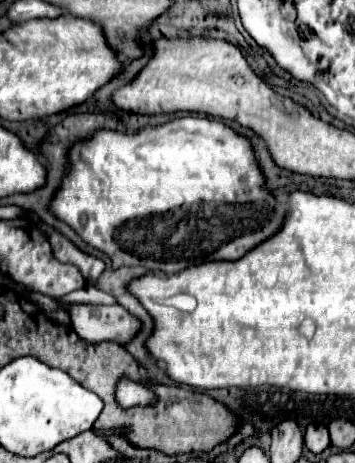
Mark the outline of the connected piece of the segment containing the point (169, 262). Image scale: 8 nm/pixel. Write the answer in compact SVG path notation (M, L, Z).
M200 116L174 118L160 126L148 126L144 130L140 130L138 134L120 134L120 132L112 132L112 130L98 130L92 138L78 142L70 152L70 172L64 178L62 188L56 192L50 208L60 220L70 224L82 236L84 242L88 242L94 248L104 250L114 260L114 268L144 266L148 270L158 270L164 274L176 274L176 272L182 272L184 268L204 264L204 262L240 260L244 254L254 250L258 244L272 238L282 228L282 224L288 216L288 206L278 204L278 200L266 188L266 176L254 156L254 148L252 148L252 142L248 140L248 136L238 134L234 128L226 126L220 120L208 120L208 118L200 118Z

